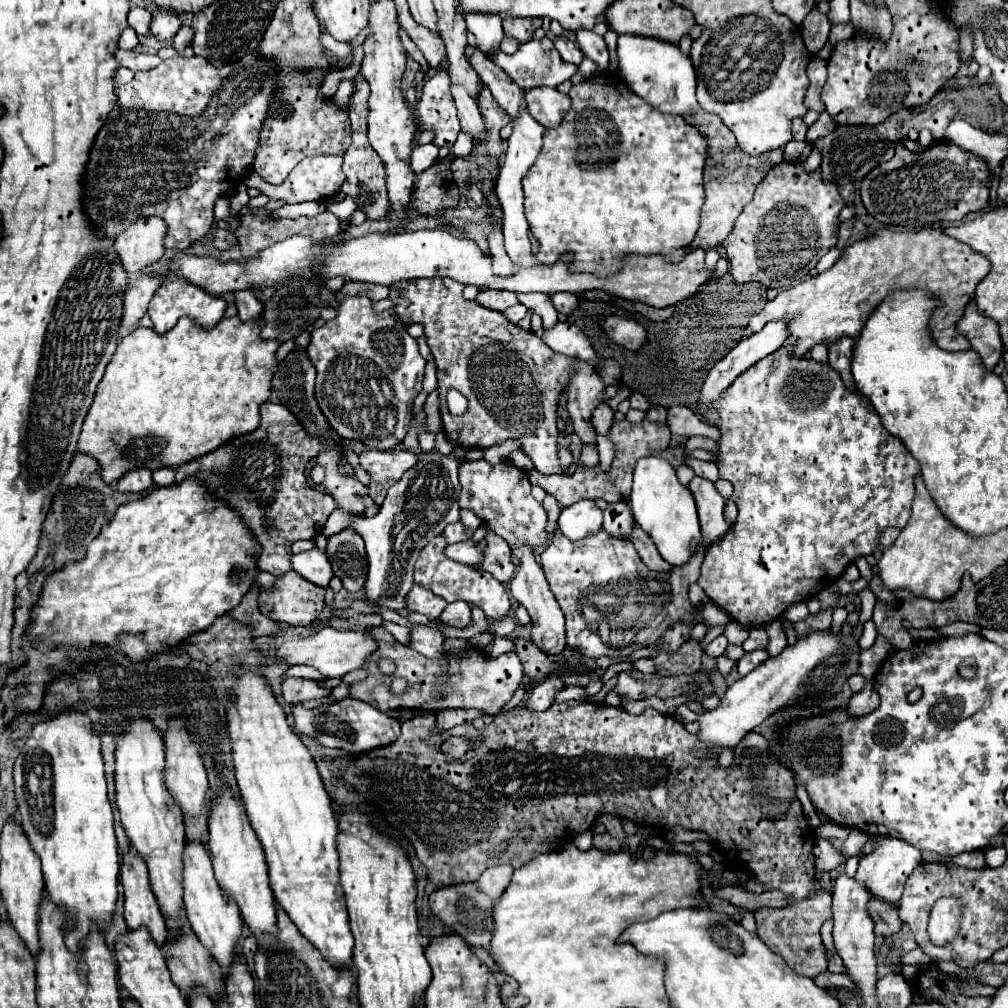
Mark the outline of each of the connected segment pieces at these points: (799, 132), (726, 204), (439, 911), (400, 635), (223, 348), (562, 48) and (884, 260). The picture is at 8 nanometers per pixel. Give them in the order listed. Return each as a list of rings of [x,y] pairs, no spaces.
[[[800,117],[792,119],[792,135],[794,135],[794,141],[804,141],[806,139],[806,131],[808,131],[808,125]]]
[[[700,111],[700,115],[692,115],[686,119],[690,125],[696,125],[700,129],[700,133],[706,137],[708,141],[708,159],[704,165],[704,191],[706,191],[706,201],[700,209],[700,229],[696,233],[696,237],[692,239],[690,247],[702,247],[704,251],[714,249],[716,245],[720,245],[726,235],[732,231],[736,217],[740,215],[740,211],[744,209],[744,205],[752,199],[756,185],[764,179],[764,175],[778,163],[784,161],[782,151],[768,151],[764,155],[752,157],[748,153],[744,153],[732,131],[720,121],[716,119],[716,115],[710,115],[706,111]]]
[[[464,883],[464,885],[450,885],[436,889],[430,895],[430,909],[442,919],[446,927],[450,927],[454,933],[458,933],[466,943],[470,945],[480,945],[488,949],[488,939],[492,937],[492,899],[486,897],[484,893],[478,891],[474,883]]]
[[[384,621],[382,627],[390,632],[400,644],[407,645],[410,642],[409,628],[389,621]]]
[[[182,317],[164,337],[144,327],[128,333],[118,343],[98,383],[78,439],[78,453],[92,457],[100,465],[104,483],[112,483],[134,469],[178,469],[182,463],[220,447],[224,439],[254,431],[260,425],[258,407],[270,397],[270,381],[276,371],[274,353],[280,345],[274,339],[260,339],[262,325],[264,319],[240,323],[238,317],[224,317],[214,329],[202,329],[192,319]]]
[[[556,37],[556,39],[554,39],[554,45],[556,45],[556,49],[558,49],[558,53],[562,55],[564,61],[574,63],[574,65],[580,65],[580,63],[582,63],[584,53],[574,45],[574,41],[570,41],[570,39],[566,39],[566,37]]]
[[[940,227],[920,231],[876,231],[872,239],[862,239],[846,247],[840,259],[824,273],[798,283],[796,287],[778,291],[766,307],[750,317],[748,331],[758,333],[772,319],[788,321],[788,341],[792,357],[806,359],[818,343],[838,343],[844,337],[858,339],[872,311],[894,291],[924,289],[938,297],[940,307],[934,309],[928,331],[934,343],[946,351],[968,349],[964,335],[956,333],[956,321],[964,315],[964,307],[974,297],[976,285],[988,275],[990,263],[986,257],[972,251],[968,245],[948,237]]]

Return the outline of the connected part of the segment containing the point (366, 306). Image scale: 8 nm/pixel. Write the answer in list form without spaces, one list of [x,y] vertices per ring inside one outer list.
[[[364,295],[346,297],[338,303],[336,317],[312,331],[308,355],[318,371],[318,405],[340,437],[360,441],[370,449],[394,449],[402,443],[412,421],[412,403],[422,391],[426,361],[418,353],[416,339],[408,335],[406,325],[398,317],[394,317],[390,311],[374,311],[374,301]]]

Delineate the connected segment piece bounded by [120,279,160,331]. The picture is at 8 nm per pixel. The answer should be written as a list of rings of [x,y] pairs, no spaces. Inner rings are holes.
[[[140,279],[132,291],[126,291],[124,305],[122,305],[122,331],[128,331],[130,327],[136,327],[138,321],[146,315],[148,303],[154,295],[154,291],[160,287],[160,279]]]

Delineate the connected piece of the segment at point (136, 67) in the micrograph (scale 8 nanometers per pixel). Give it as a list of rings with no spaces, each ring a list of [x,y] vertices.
[[[116,51],[116,61],[122,67],[128,67],[132,71],[146,71],[152,69],[160,63],[158,55],[144,55],[144,53],[136,53],[136,51]]]

